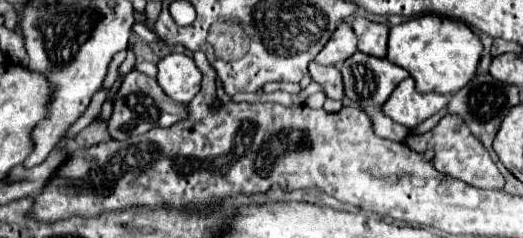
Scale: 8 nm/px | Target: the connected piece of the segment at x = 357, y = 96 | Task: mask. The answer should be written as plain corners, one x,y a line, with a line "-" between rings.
364,52
352,54
340,66
344,92
352,102
358,102
362,108
374,106
380,108
392,90
410,76
404,68
392,64
388,58
368,56

